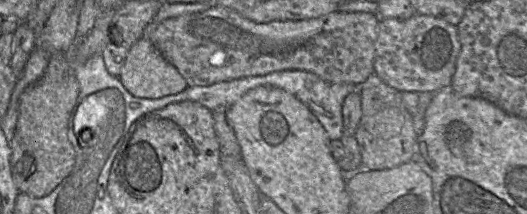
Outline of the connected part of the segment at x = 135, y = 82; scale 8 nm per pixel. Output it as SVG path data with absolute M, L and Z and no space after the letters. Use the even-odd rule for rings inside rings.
M143 37L129 48L119 80L130 94L146 99L176 95L188 87L179 71L162 56L149 38Z

